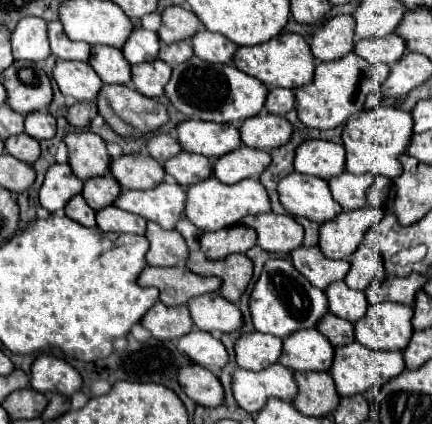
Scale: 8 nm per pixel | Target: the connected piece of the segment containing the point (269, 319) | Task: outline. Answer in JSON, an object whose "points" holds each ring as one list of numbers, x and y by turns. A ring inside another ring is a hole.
{"points":[[269,259,261,277,257,279,251,293,251,317,253,325,261,333,269,333,275,337,289,337,299,329,317,327,317,323,329,313,327,297,321,289,313,287,289,261,285,259]]}

